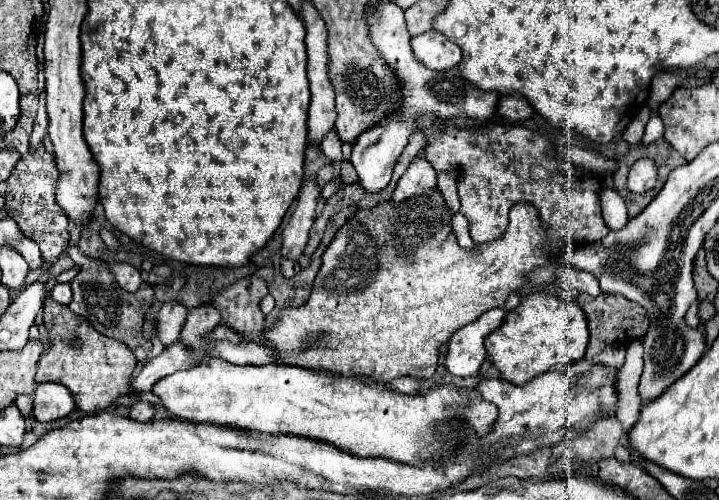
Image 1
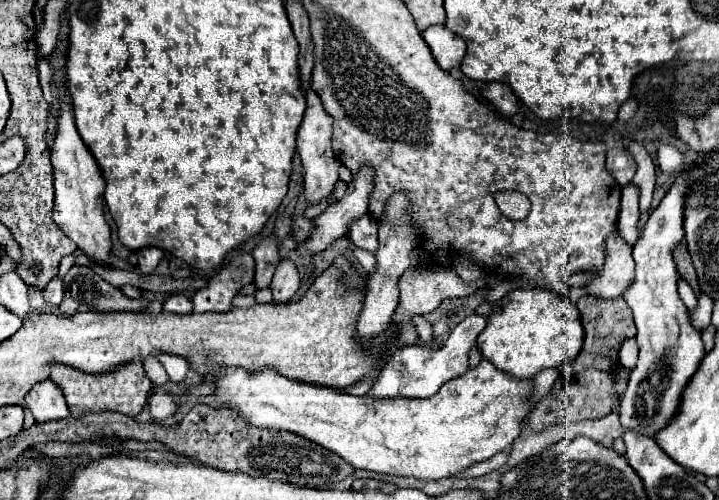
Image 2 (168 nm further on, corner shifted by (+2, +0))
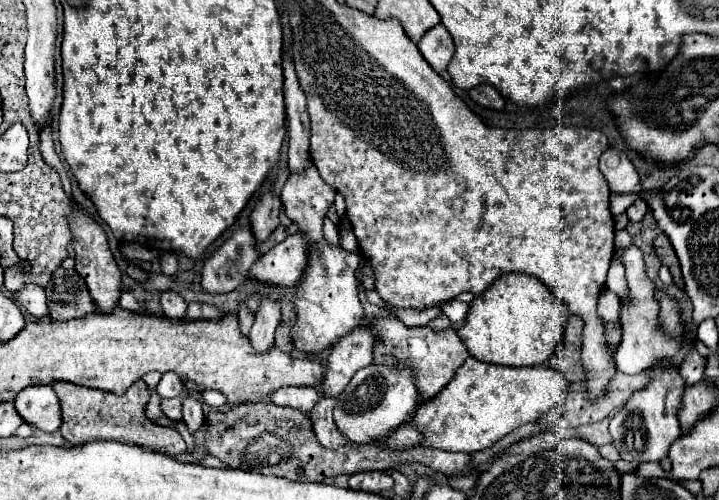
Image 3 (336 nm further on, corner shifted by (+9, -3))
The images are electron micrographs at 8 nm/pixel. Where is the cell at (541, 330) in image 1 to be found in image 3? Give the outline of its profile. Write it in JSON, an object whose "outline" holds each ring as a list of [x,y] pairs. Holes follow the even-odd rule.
{"outline":[[[506,273],[470,303],[464,325],[456,333],[478,361],[530,367],[542,365],[552,357],[566,319],[564,303],[556,303],[556,295],[540,279],[528,273]]]}

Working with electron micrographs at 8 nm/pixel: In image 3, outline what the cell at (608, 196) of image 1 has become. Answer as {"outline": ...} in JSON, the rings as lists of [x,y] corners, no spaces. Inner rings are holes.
{"outline":[[[631,245],[621,252],[620,259],[626,268],[625,275],[630,285],[630,301],[622,305],[622,311],[620,311],[624,333],[622,333],[622,343],[618,345],[618,351],[616,351],[616,365],[618,365],[618,371],[634,375],[654,367],[664,357],[672,357],[680,349],[682,337],[668,339],[662,331],[656,331],[656,301],[652,299],[652,281],[646,275],[640,249]]]}

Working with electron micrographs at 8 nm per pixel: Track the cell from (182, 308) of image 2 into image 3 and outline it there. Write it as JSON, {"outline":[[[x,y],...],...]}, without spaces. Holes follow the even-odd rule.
{"outline":[[[164,291],[160,295],[160,305],[162,305],[162,311],[166,317],[170,319],[182,319],[186,315],[186,301],[174,293],[174,291]]]}

